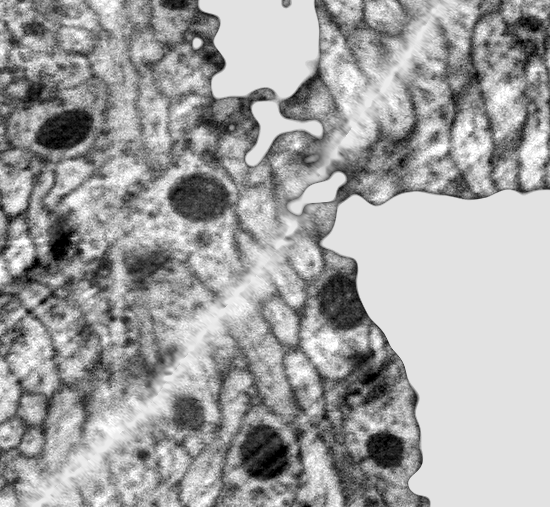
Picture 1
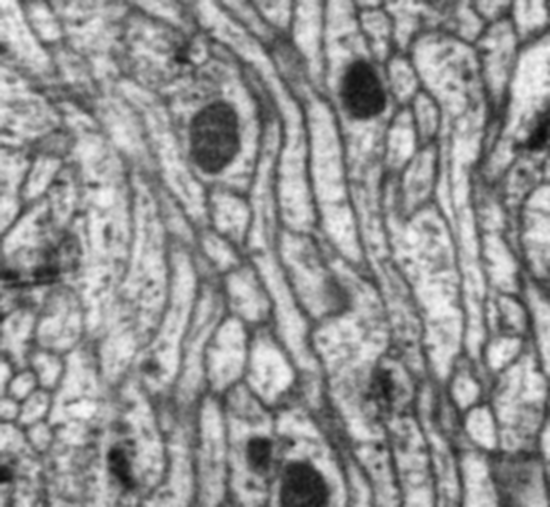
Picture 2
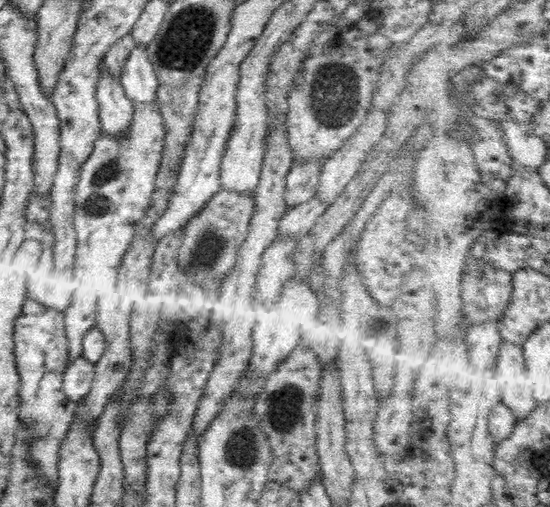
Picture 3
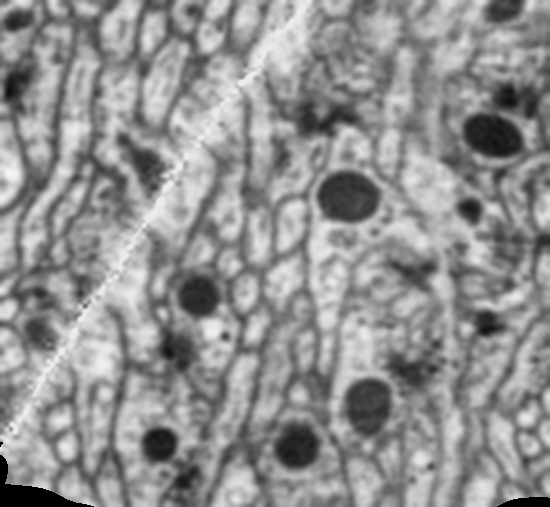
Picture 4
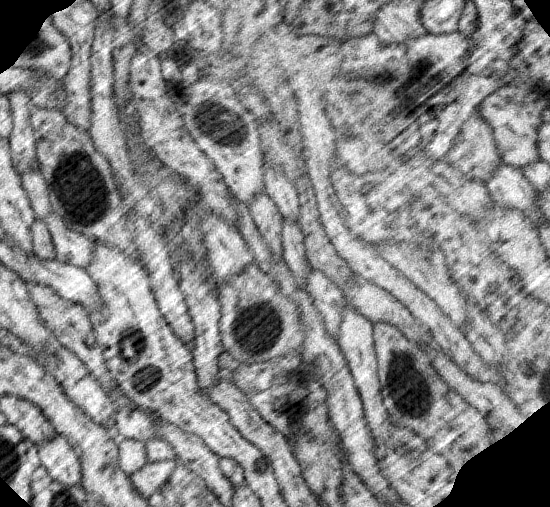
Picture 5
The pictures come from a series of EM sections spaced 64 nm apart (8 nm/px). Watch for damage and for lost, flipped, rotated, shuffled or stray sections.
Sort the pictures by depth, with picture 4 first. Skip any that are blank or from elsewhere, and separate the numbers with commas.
4, 1, 5, 3, 2

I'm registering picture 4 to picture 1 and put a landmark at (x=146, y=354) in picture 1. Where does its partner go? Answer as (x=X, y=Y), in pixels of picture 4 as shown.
(x=421, y=354)

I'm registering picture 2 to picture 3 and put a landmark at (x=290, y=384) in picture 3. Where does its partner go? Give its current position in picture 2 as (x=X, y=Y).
(x=256, y=432)

